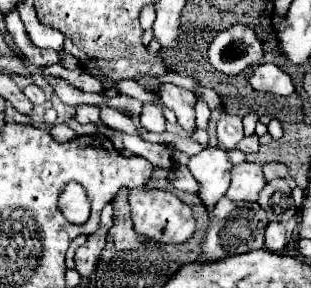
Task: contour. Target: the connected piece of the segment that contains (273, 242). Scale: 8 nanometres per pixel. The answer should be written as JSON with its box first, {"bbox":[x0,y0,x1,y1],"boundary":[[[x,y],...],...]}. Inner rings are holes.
{"bbox":[264,222,286,250],"boundary":[[[268,222],[266,234],[264,234],[264,246],[268,250],[284,250],[286,246],[286,236],[284,236],[284,226],[280,222]]]}

